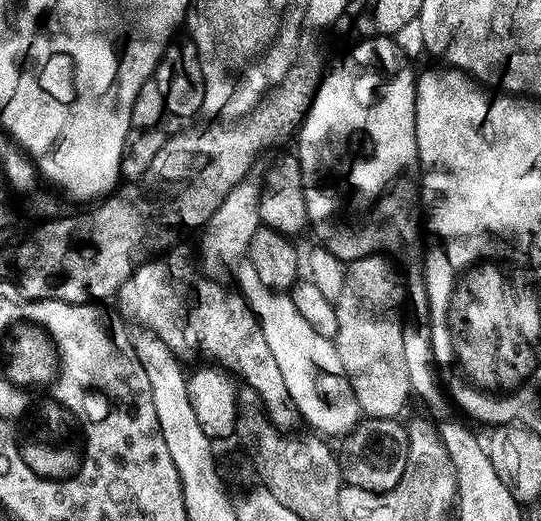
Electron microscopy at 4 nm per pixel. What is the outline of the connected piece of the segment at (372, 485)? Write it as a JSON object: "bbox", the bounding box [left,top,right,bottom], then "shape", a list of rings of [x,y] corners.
{"bbox":[337,418,407,491],"shape":[[[364,418],[349,432],[342,436],[340,447],[337,447],[339,472],[343,474],[344,484],[362,491],[391,491],[397,481],[401,481],[401,473],[407,464],[407,429],[398,418],[368,419]]]}

